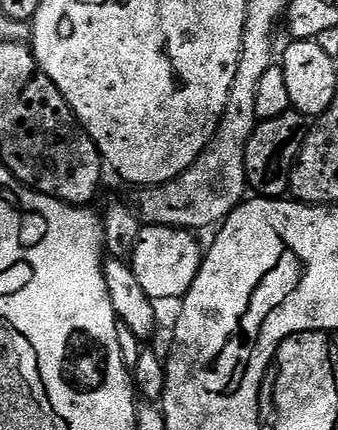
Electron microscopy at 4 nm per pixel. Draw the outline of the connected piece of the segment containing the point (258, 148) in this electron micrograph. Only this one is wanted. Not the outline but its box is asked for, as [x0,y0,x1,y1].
[245,110,311,199]

